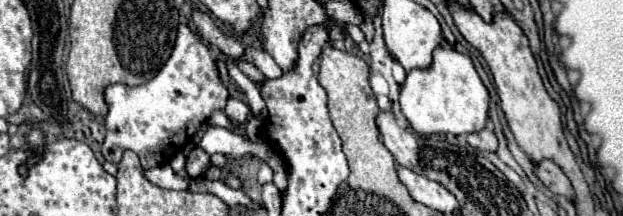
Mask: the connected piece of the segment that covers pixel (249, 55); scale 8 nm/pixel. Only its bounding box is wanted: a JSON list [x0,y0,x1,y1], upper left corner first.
[238,46,282,78]

